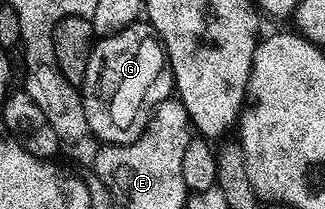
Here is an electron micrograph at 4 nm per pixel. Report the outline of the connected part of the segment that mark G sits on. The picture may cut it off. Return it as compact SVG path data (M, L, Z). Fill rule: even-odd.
M138 22L114 36L100 37L87 62L85 81L79 85L90 133L105 144L130 144L149 125L157 103L174 88L165 50L152 24Z

